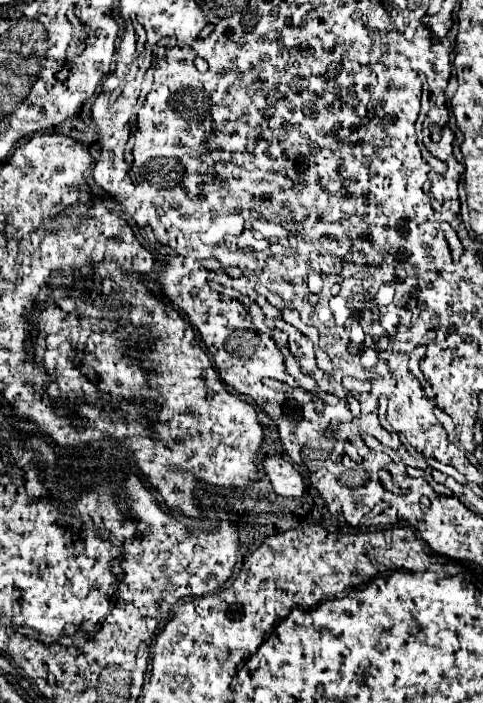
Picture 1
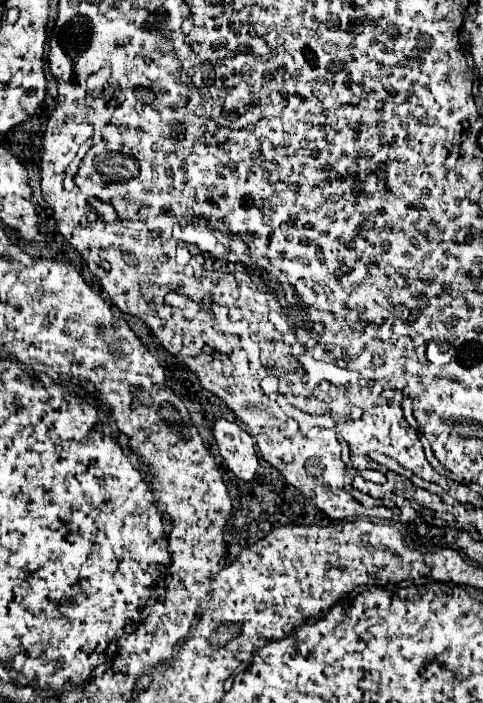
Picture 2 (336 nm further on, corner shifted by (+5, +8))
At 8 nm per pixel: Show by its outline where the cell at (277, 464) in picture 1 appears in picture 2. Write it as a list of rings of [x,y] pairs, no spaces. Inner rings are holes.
[[[217,419],[213,433],[225,465],[243,481],[251,481],[259,469],[259,457],[253,451],[253,437],[239,425]]]

